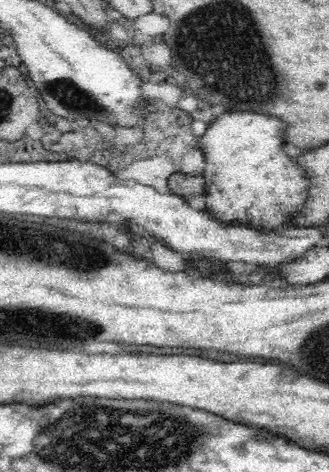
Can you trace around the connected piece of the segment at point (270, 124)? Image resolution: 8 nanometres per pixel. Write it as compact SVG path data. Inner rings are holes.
M228 109L224 111L212 125L198 137L200 147L204 150L206 165L203 173L174 172L168 179L171 193L178 194L204 194L206 209L214 214L220 221L249 221L258 227L280 227L286 224L290 213L298 211L309 188L304 170L289 155L286 155L284 147L288 125L272 115L266 113L254 113L254 111L236 111Z

